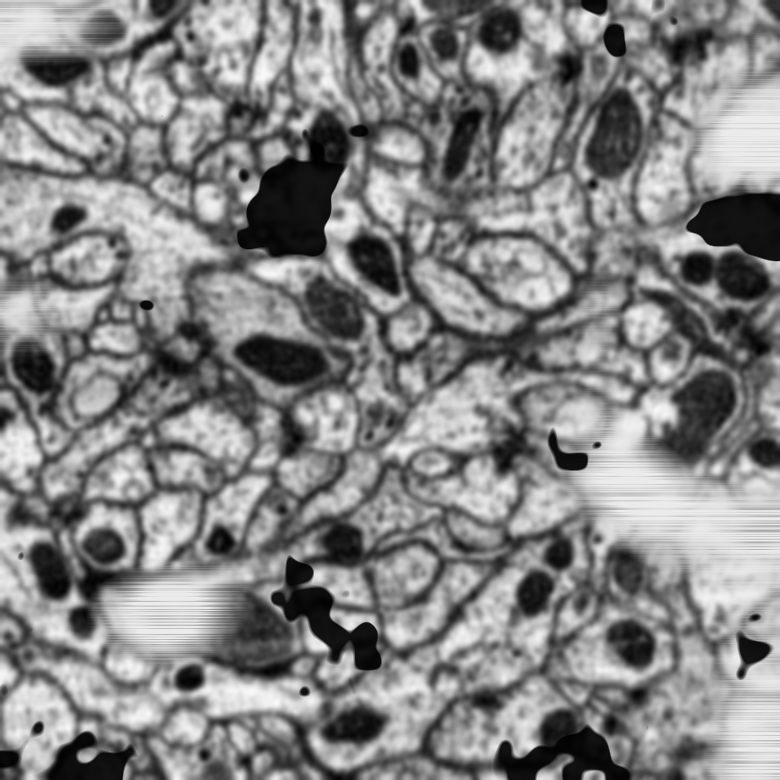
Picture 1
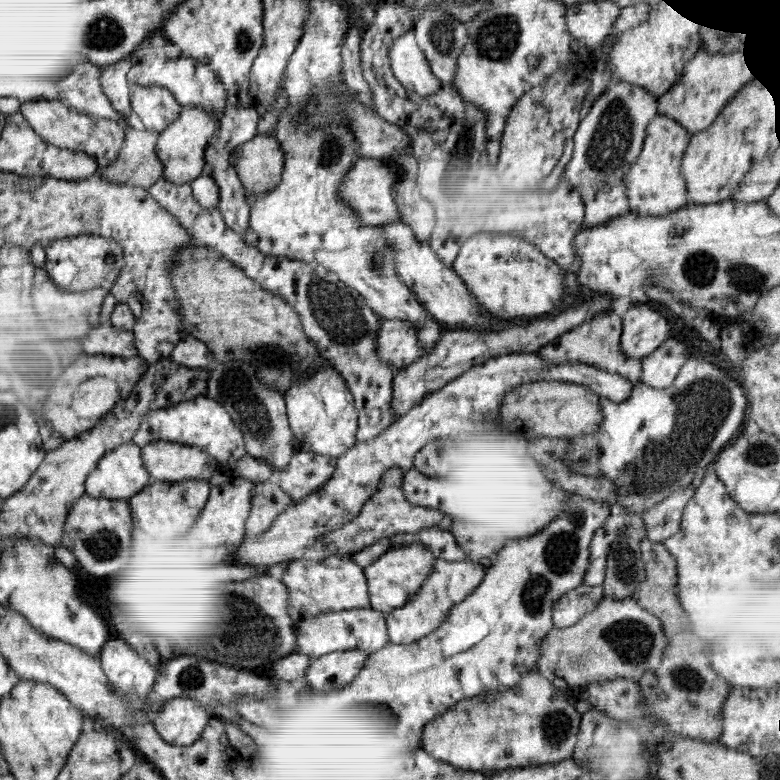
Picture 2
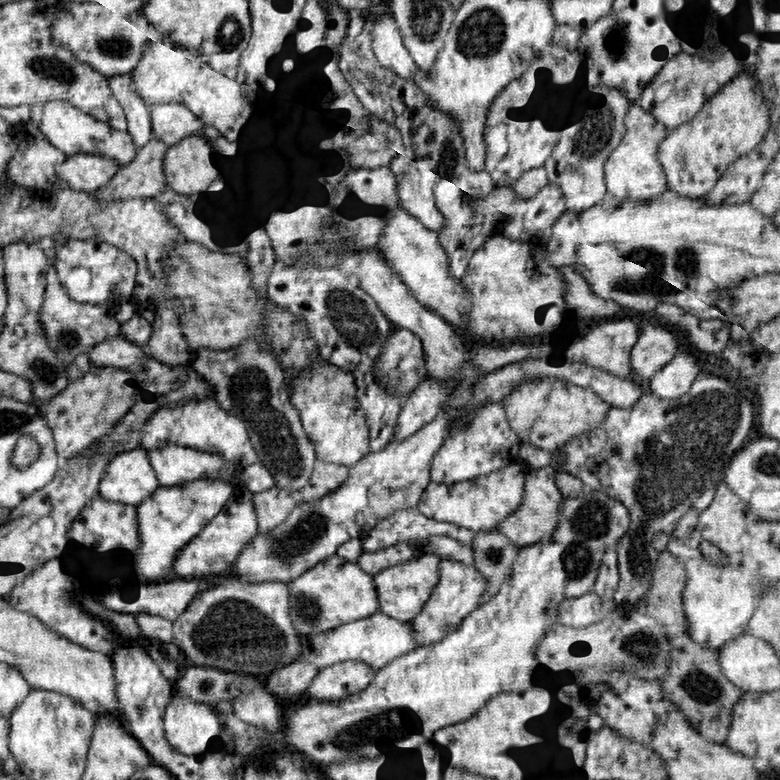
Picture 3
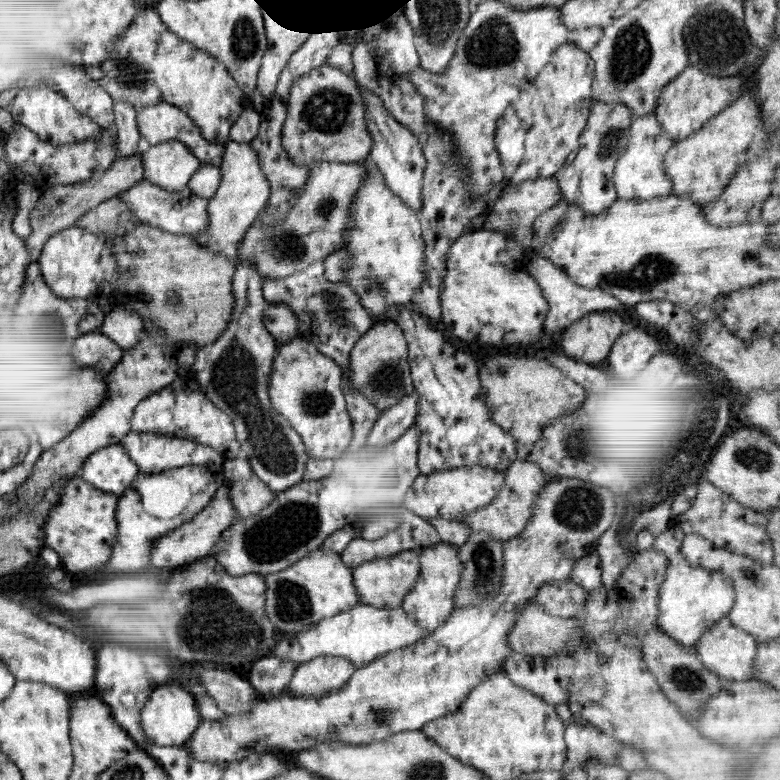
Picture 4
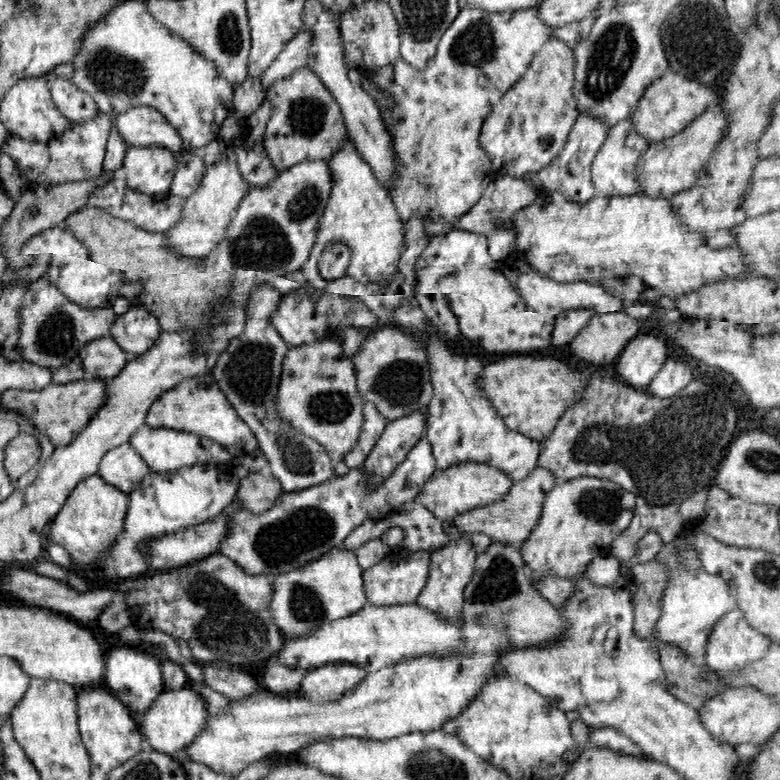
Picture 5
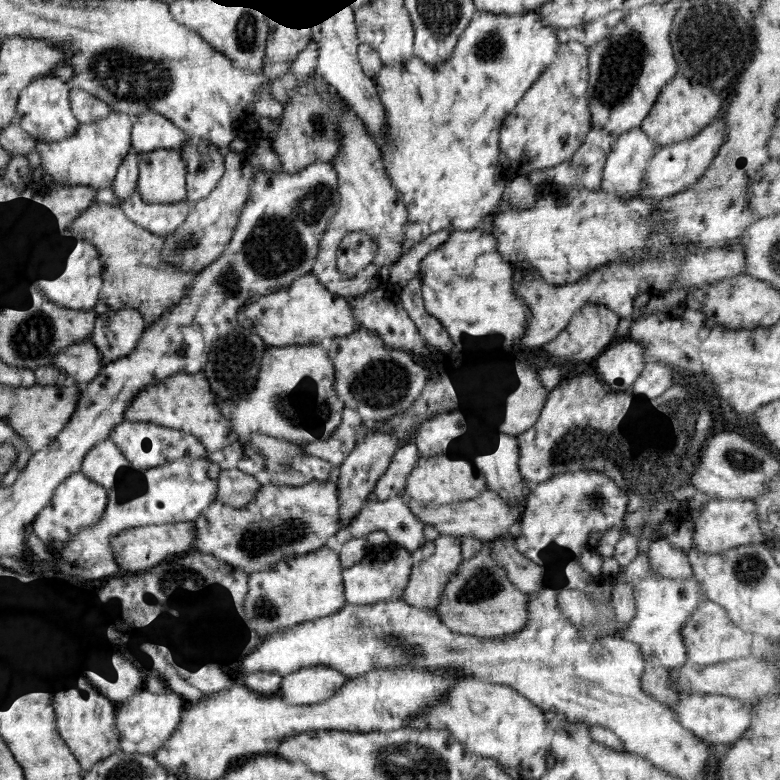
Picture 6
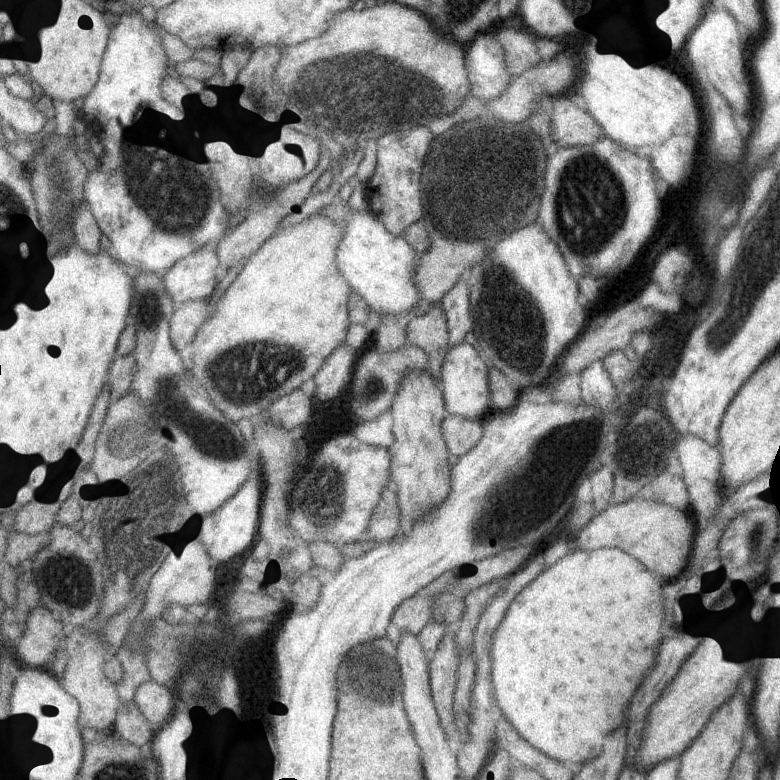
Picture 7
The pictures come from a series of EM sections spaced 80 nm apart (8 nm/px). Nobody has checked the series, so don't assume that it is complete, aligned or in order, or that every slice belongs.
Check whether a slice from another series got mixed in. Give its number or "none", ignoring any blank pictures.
7

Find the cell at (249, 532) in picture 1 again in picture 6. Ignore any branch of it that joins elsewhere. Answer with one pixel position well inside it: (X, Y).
(236, 488)

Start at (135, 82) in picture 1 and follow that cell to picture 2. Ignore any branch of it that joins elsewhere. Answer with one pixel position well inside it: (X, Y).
(154, 105)

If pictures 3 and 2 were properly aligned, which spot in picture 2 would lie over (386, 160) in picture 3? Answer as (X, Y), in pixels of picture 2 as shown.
(372, 152)

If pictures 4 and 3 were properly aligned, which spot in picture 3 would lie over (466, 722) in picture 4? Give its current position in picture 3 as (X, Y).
(480, 730)

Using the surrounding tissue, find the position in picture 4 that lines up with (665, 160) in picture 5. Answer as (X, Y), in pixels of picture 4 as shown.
(681, 161)

